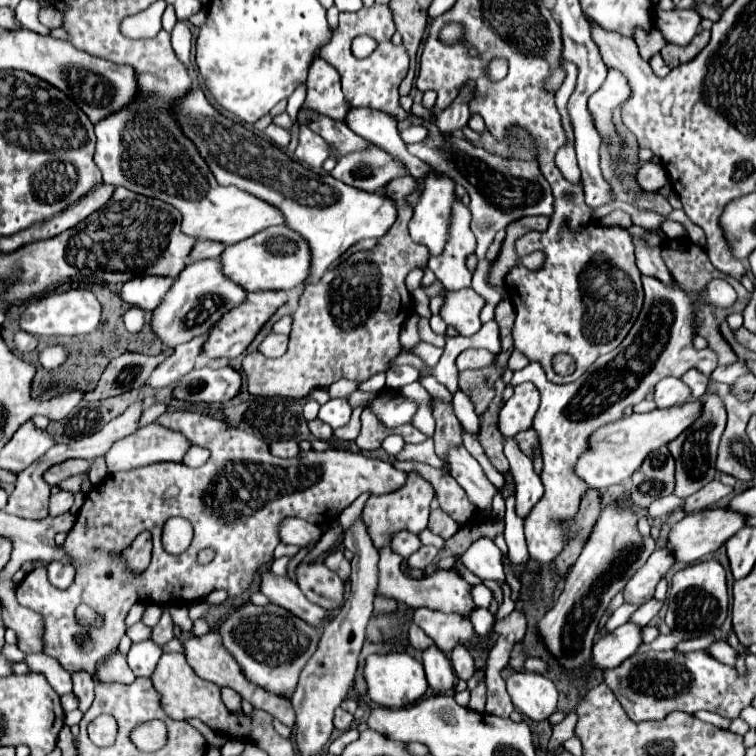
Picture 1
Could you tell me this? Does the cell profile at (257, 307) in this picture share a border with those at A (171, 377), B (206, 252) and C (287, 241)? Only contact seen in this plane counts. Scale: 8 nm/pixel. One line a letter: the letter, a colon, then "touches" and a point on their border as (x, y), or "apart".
A: touches (202, 344)
B: apart
C: touches (271, 289)

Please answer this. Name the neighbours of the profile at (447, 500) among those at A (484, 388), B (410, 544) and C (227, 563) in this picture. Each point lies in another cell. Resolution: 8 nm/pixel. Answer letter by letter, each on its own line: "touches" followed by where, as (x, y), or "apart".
A: apart
B: apart
C: touches (398, 468)

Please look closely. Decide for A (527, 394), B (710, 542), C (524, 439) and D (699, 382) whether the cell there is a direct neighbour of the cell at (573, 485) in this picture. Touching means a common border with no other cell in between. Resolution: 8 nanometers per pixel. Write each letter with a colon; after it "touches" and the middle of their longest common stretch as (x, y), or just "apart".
A: touches (539, 394)
B: apart
C: touches (537, 436)
D: touches (695, 368)

